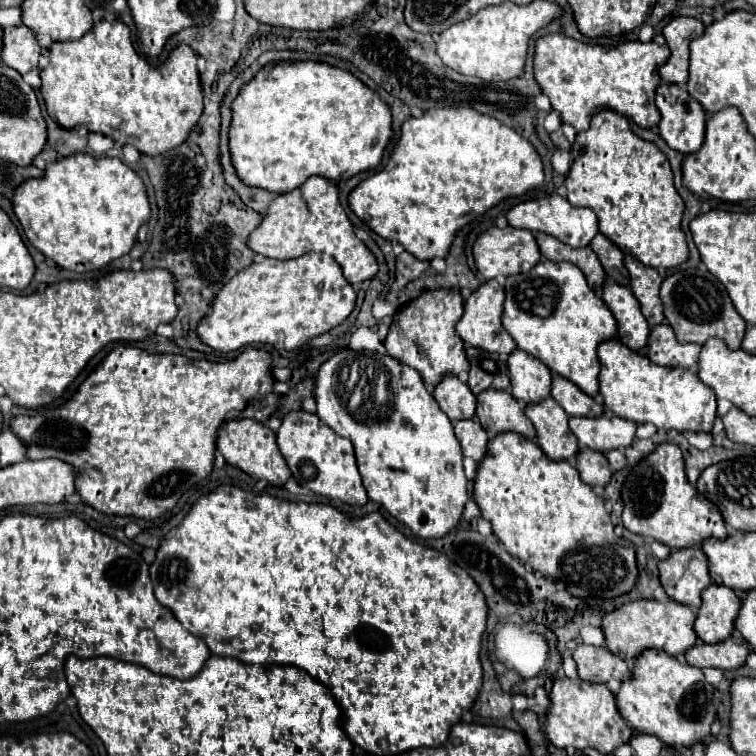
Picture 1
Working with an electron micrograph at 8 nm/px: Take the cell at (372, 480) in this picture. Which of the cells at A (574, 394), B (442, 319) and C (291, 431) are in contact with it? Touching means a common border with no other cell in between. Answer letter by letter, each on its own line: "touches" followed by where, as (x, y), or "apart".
A: apart
B: touches (409, 367)
C: touches (353, 451)

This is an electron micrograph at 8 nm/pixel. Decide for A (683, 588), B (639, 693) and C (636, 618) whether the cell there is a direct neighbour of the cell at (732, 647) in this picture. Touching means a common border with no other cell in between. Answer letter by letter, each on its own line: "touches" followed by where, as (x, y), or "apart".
A: apart
B: touches (694, 665)
C: touches (691, 647)

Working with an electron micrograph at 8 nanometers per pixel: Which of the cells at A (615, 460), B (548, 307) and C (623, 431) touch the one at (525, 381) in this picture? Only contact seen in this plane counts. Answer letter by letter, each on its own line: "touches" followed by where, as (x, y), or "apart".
A: apart
B: touches (537, 359)
C: apart

